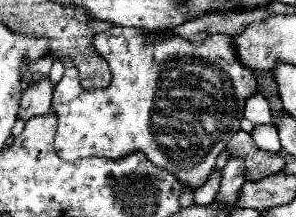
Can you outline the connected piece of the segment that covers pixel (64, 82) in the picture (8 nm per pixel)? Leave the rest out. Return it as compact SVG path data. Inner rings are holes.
M111 27L109 31L103 31L103 33L97 33L93 37L93 45L97 49L97 53L101 57L105 57L105 61L109 63L111 67L111 73L113 73L113 81L109 87L105 89L93 89L93 91L83 91L79 81L79 71L75 67L69 67L65 69L64 75L57 83L55 91L53 91L53 109L55 113L59 115L59 125L57 125L57 135L55 135L55 149L57 149L57 155L65 161L75 161L75 159L81 159L81 157L89 157L89 155L99 155L99 157L109 157L109 159L117 159L121 155L127 155L135 149L141 149L143 153L147 153L147 157L155 163L155 165L161 165L165 169L169 169L171 173L177 173L177 177L181 177L181 181L185 181L185 185L189 185L191 189L197 189L205 183L205 179L209 177L211 169L215 167L215 161L217 161L217 155L225 149L225 145L229 143L231 135L235 131L239 131L239 121L243 117L243 107L245 107L245 99L251 97L253 93L257 93L257 81L255 81L255 75L251 69L247 69L237 51L235 51L235 43L233 43L233 37L229 35L209 35L207 39L203 39L201 43L193 43L193 41L187 41L179 35L173 35L171 29L163 29L163 31L145 31L145 29L137 29L137 27ZM147 37L155 37L153 43L147 43Z

